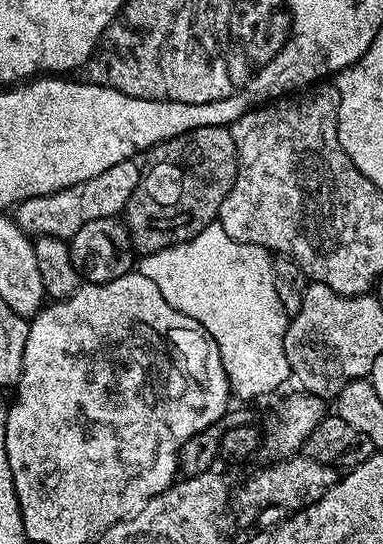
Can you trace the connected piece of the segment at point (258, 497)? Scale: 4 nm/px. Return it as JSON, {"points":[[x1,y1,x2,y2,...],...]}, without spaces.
{"points":[[292,456,286,460,276,461,275,466,267,466,259,470,239,491,233,494,233,510,235,506,235,522,239,526,247,526,258,519,265,508,285,508,288,512,304,510,313,505,321,496,332,490,337,481,336,467,317,463,304,456]]}

